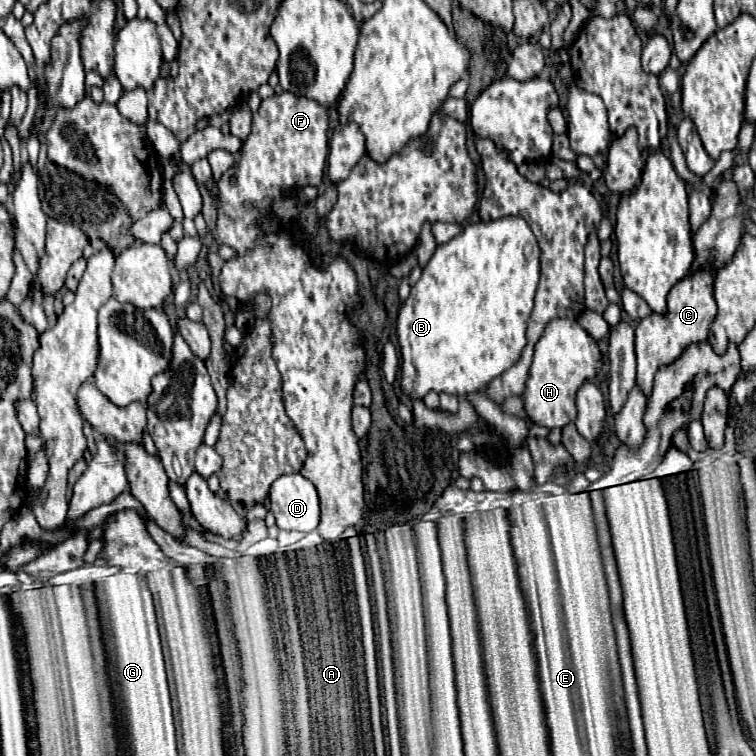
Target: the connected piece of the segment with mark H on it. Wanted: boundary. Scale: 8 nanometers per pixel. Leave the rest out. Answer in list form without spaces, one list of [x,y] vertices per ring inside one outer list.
[[[573,318],[553,320],[545,326],[541,338],[537,340],[533,362],[529,368],[529,382],[525,382],[523,406],[527,418],[549,430],[563,428],[575,420],[575,394],[585,380],[591,380],[601,368],[601,352],[597,342],[577,324]]]

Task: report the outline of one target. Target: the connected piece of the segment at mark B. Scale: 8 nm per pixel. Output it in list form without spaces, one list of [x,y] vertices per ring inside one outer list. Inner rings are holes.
[[[519,216],[477,222],[437,246],[421,278],[397,312],[397,342],[401,348],[401,390],[411,400],[423,400],[431,390],[463,396],[483,390],[493,378],[509,370],[521,356],[527,338],[527,318],[539,282],[539,246],[529,224]]]

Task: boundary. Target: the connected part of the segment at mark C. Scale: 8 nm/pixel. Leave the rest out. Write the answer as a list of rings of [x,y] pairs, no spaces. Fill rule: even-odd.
[[[699,270],[693,276],[685,276],[667,298],[667,314],[651,314],[643,318],[635,328],[635,356],[637,356],[637,386],[645,394],[651,396],[653,376],[661,366],[673,364],[687,346],[705,342],[709,336],[709,326],[717,314],[717,304],[713,300],[713,274],[707,270]]]

